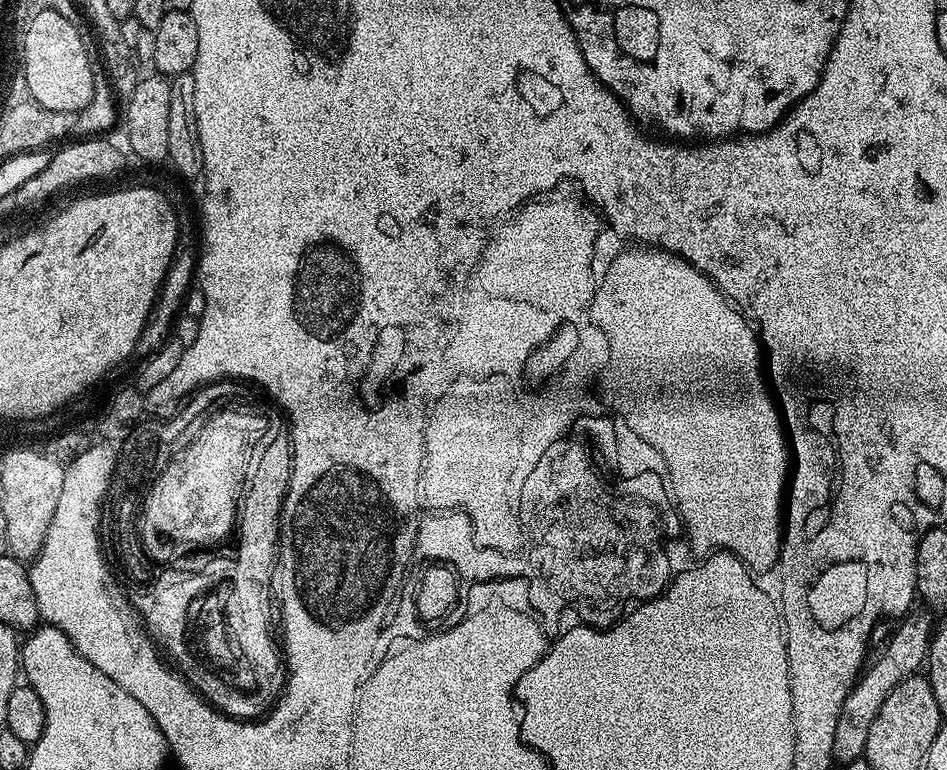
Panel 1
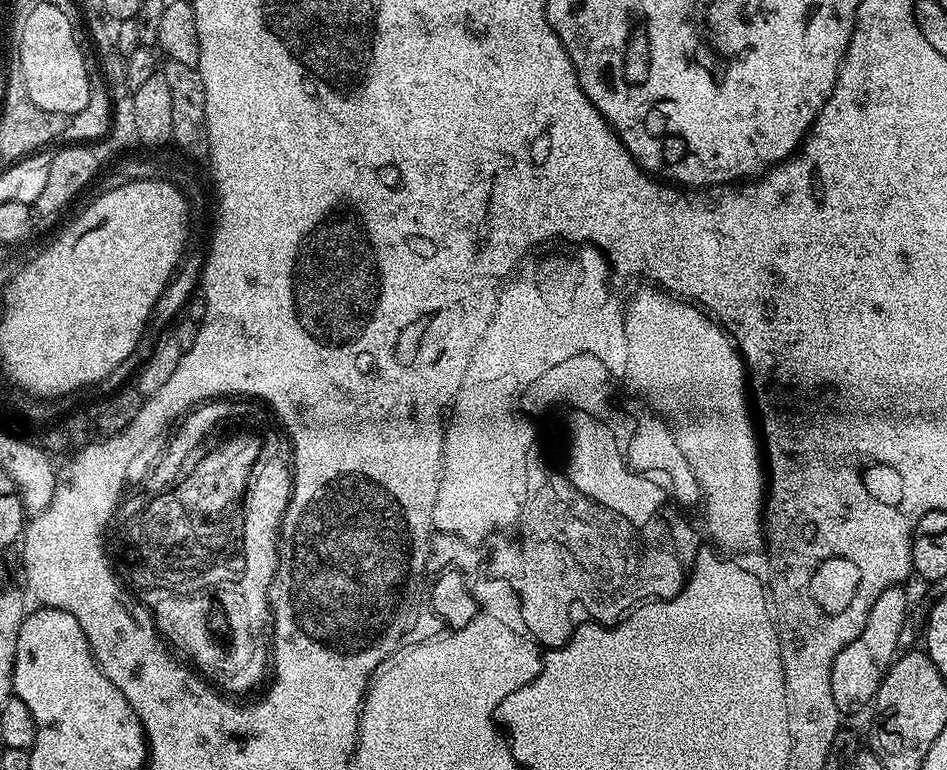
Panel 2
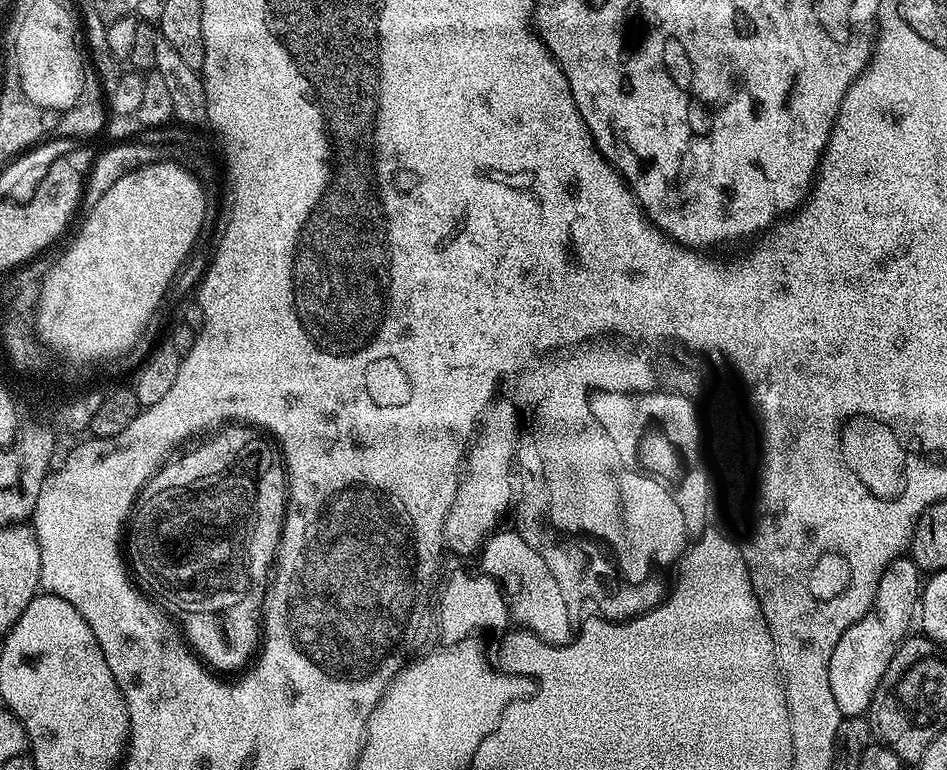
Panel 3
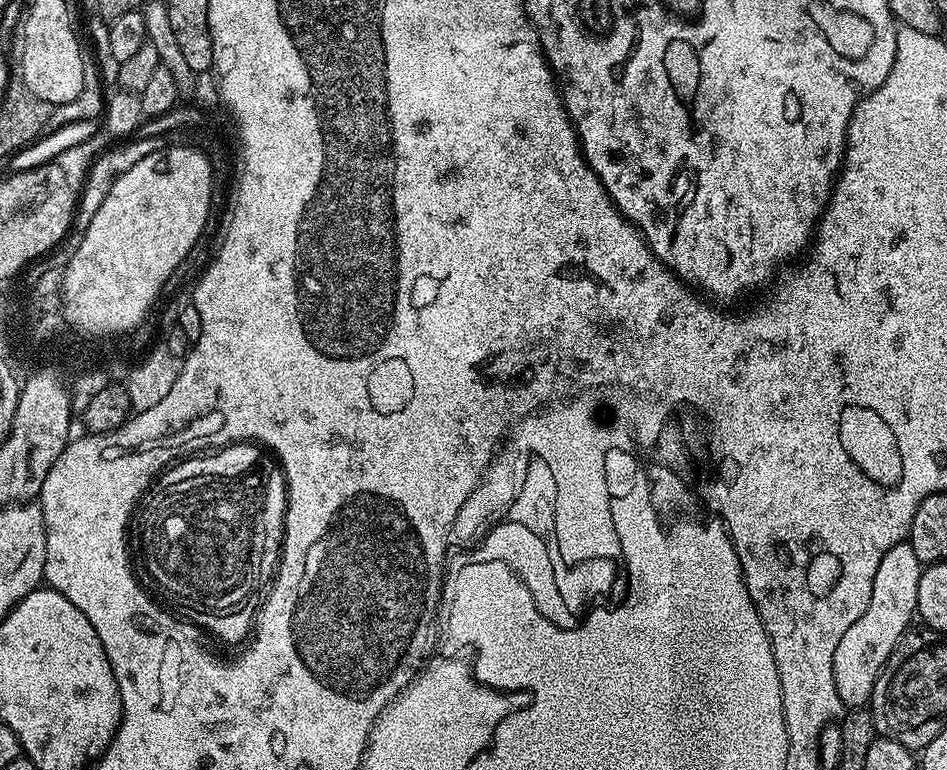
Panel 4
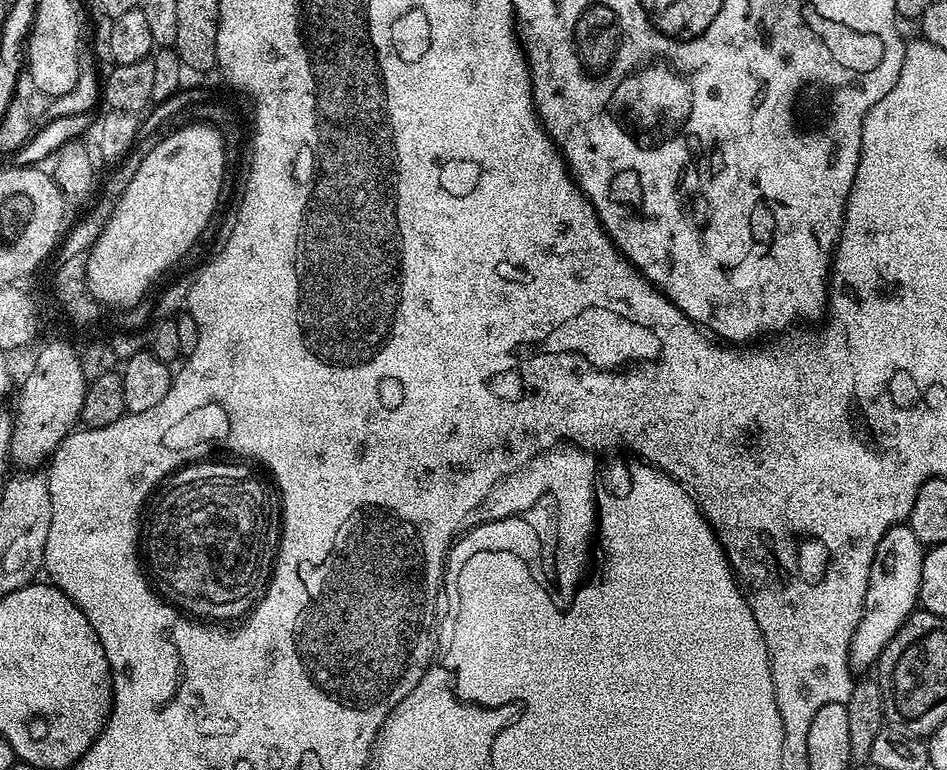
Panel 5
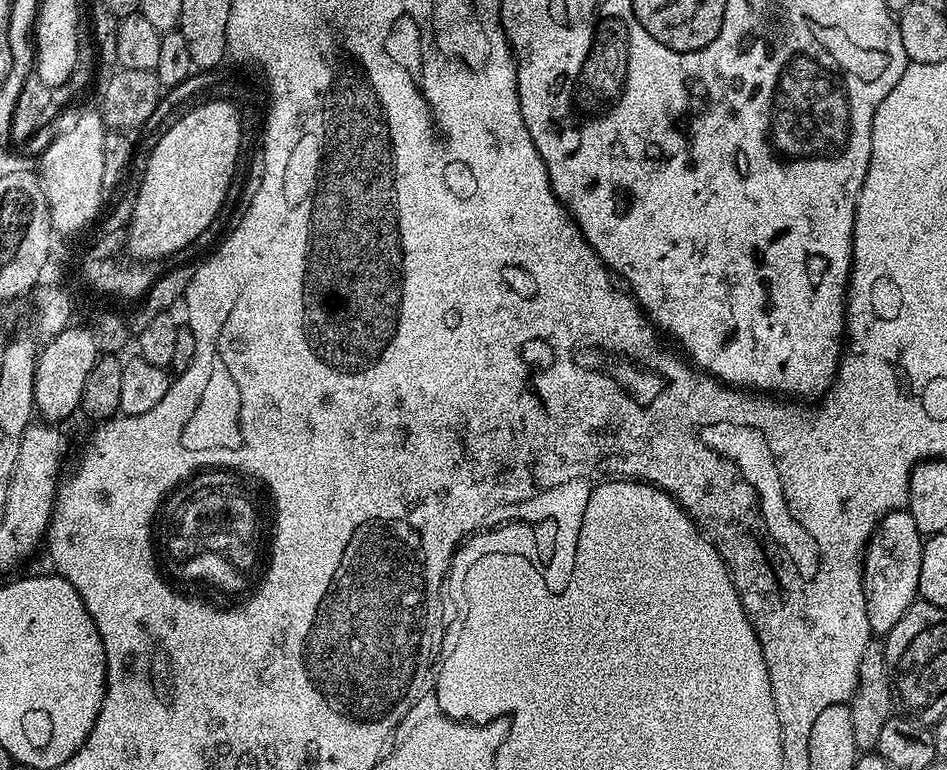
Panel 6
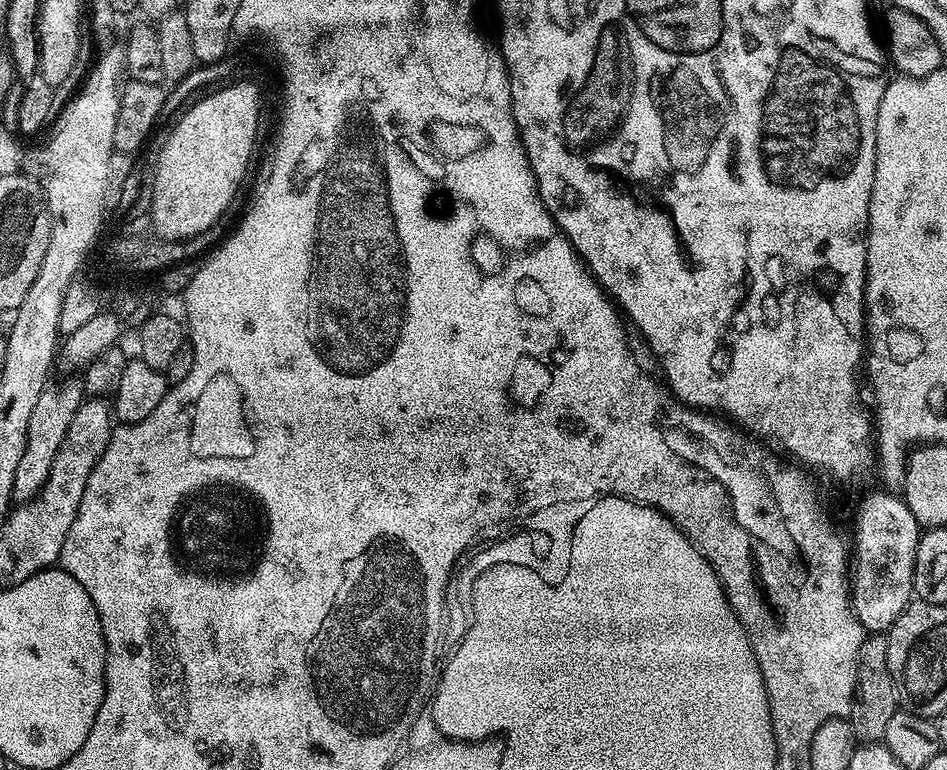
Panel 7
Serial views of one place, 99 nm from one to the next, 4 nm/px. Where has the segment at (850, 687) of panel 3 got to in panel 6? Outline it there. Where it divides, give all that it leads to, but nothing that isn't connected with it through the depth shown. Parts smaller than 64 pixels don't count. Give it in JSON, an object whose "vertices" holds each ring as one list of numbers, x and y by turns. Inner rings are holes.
{"vertices":[[907,510,892,512,877,526,872,543,864,553,866,614,870,618,873,634,888,633,907,614,908,607,916,603,920,590,923,549,924,540,912,513]]}

